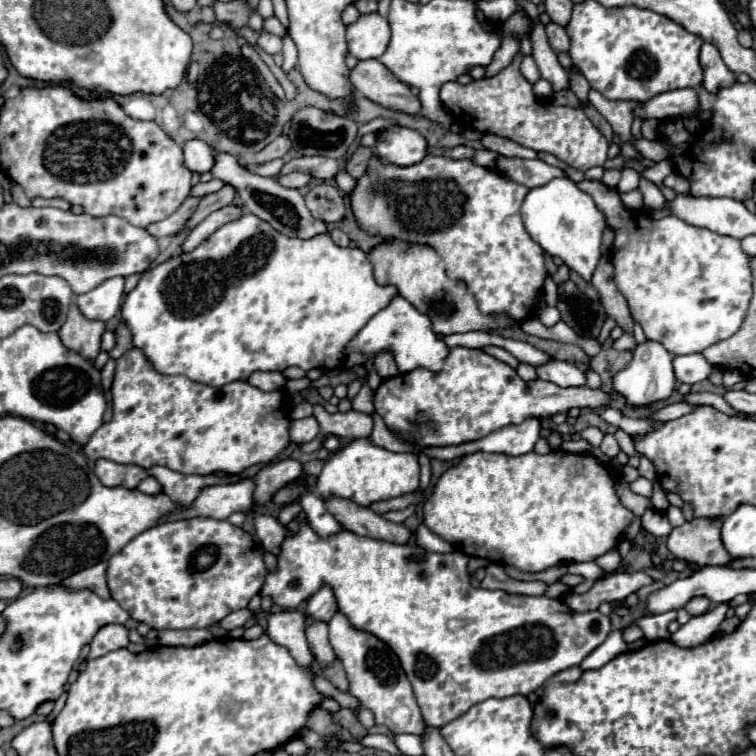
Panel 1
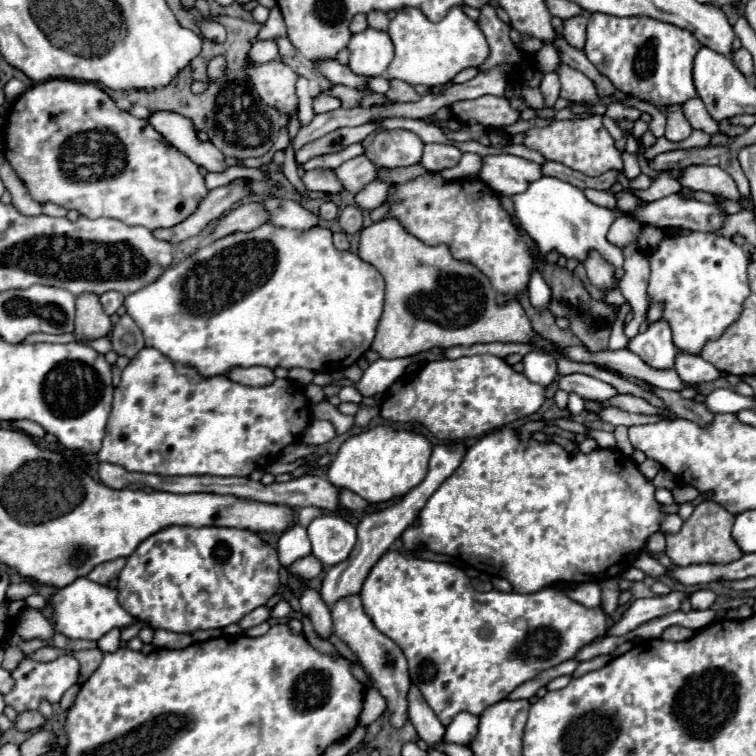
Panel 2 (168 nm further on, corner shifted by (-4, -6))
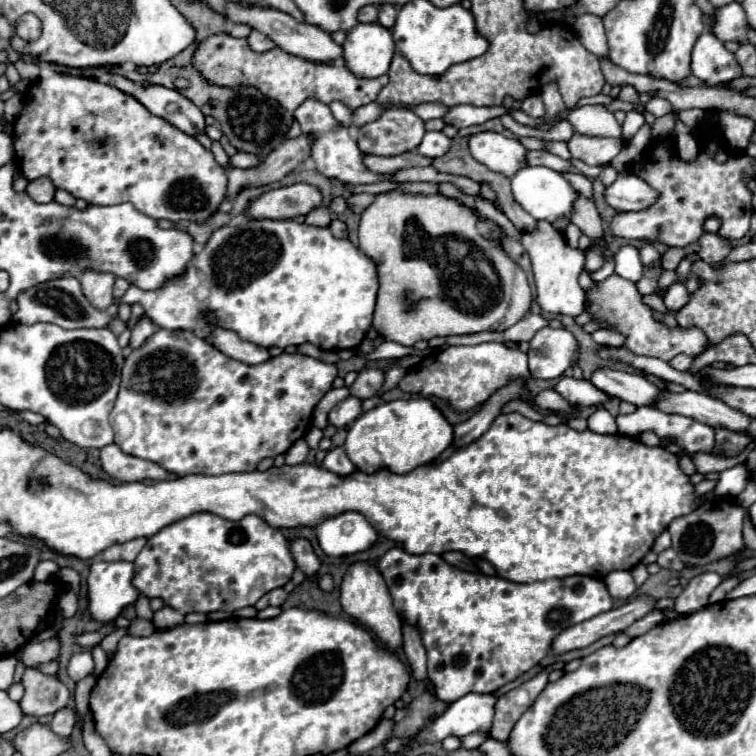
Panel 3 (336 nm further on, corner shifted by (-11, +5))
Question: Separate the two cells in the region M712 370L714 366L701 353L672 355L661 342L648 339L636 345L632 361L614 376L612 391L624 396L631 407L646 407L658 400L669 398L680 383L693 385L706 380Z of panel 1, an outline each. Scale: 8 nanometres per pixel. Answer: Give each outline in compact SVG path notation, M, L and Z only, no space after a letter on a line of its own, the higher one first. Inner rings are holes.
M646 340L633 349L632 361L614 376L612 391L624 396L631 407L646 407L658 400L666 400L677 389L678 383L673 369L673 355L661 342Z
M701 353L673 355L673 369L678 384L702 382L712 374L714 366Z

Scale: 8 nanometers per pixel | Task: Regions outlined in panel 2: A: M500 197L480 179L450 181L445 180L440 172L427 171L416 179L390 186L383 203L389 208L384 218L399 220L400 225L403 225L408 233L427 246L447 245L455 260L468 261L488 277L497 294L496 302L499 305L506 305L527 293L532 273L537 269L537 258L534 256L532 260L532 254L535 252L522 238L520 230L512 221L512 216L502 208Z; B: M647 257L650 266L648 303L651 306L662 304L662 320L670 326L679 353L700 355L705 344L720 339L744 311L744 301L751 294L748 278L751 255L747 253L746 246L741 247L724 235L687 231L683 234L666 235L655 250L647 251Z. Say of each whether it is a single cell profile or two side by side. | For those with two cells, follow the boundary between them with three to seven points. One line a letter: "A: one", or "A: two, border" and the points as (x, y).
A: one
B: one

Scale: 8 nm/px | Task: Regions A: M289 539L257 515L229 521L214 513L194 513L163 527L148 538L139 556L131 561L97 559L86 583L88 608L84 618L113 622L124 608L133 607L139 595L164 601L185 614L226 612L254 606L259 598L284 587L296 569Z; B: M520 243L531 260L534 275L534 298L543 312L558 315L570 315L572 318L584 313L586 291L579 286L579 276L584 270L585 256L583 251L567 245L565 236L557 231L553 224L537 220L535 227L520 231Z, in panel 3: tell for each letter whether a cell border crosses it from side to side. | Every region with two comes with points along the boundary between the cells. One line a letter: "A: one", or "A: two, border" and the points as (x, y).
A: two, border (134, 562), (132, 582), (140, 594)
B: one

